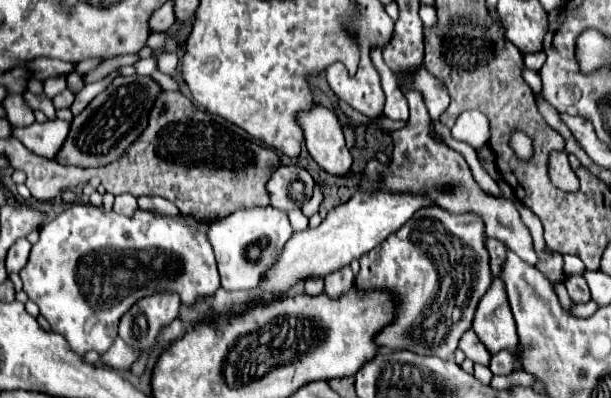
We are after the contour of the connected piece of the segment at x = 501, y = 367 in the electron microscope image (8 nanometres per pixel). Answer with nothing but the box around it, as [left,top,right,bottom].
[489,350,511,374]

